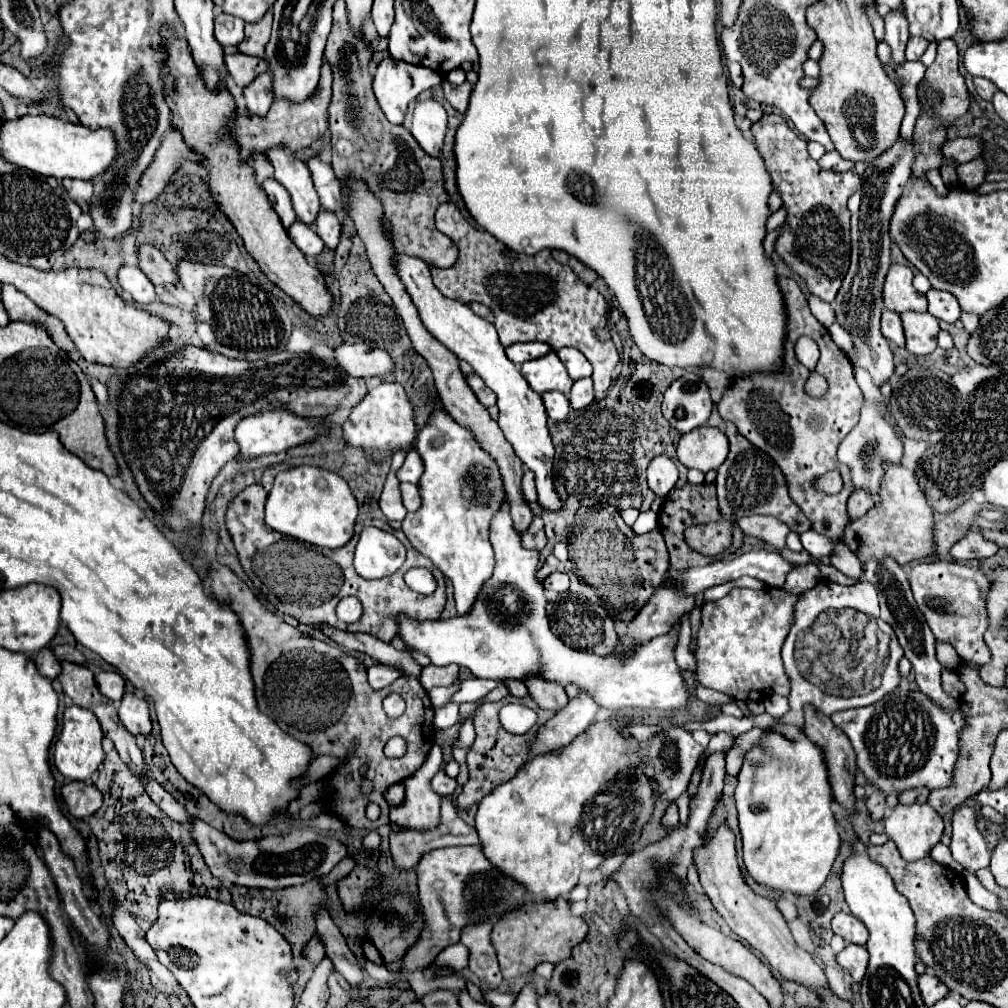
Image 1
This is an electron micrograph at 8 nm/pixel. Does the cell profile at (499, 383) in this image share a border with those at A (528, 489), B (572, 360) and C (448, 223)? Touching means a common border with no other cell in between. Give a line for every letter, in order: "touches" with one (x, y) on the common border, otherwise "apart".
A: touches (534, 482)
B: apart
C: touches (441, 292)

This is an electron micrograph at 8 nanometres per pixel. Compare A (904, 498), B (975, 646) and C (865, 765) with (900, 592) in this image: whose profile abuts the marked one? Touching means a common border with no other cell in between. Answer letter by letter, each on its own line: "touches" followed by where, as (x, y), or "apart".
A: touches (884, 558)
B: touches (920, 610)
C: touches (935, 701)

